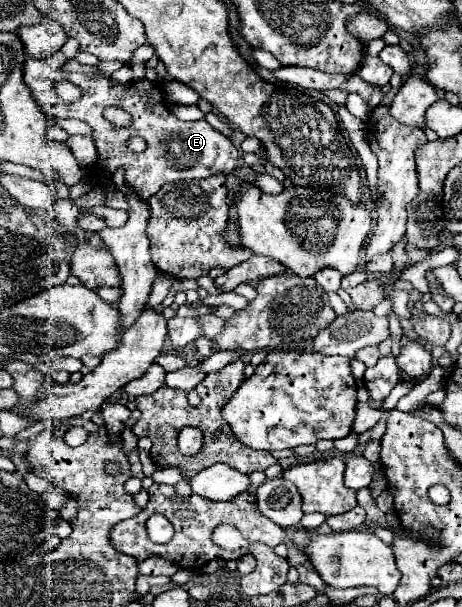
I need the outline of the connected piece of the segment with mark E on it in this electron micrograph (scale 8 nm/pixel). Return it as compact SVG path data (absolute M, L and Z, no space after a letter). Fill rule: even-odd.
M55 52L49 58L35 60L27 58L23 66L23 82L31 90L33 98L41 104L43 112L47 112L49 118L77 118L87 122L93 128L93 142L99 150L97 168L93 170L95 180L109 180L113 172L123 166L125 168L125 182L137 190L141 198L151 198L163 184L175 182L175 180L201 180L209 178L213 174L231 174L239 162L239 150L233 146L233 142L217 132L205 119L184 122L177 120L165 106L163 94L159 86L151 84L149 80L133 82L133 84L117 84L113 86L111 80L103 76L103 72L97 74L63 74L61 68L67 64L67 58L63 52ZM57 80L71 80L73 84L79 84L83 88L83 98L67 104L63 102L55 92ZM119 106L133 116L133 124L129 128L115 128L103 118L105 108ZM131 136L141 136L147 142L147 150L143 154L129 152L125 146Z

